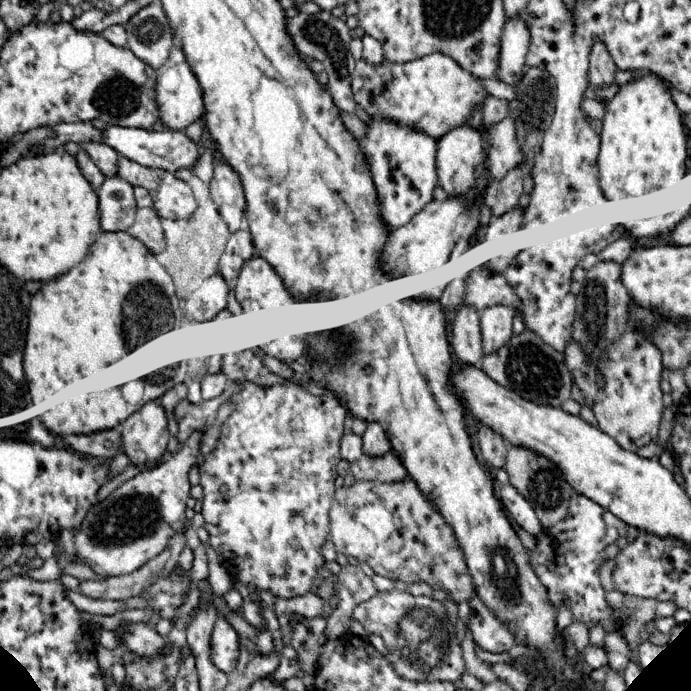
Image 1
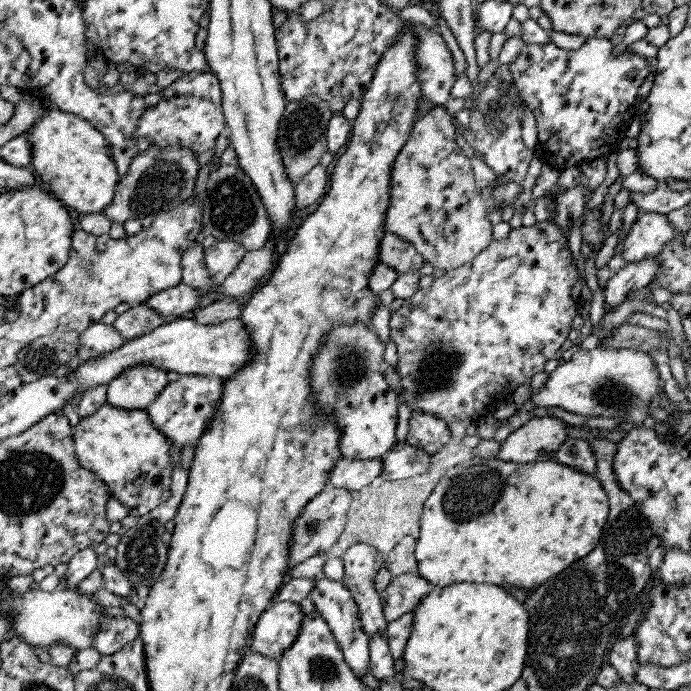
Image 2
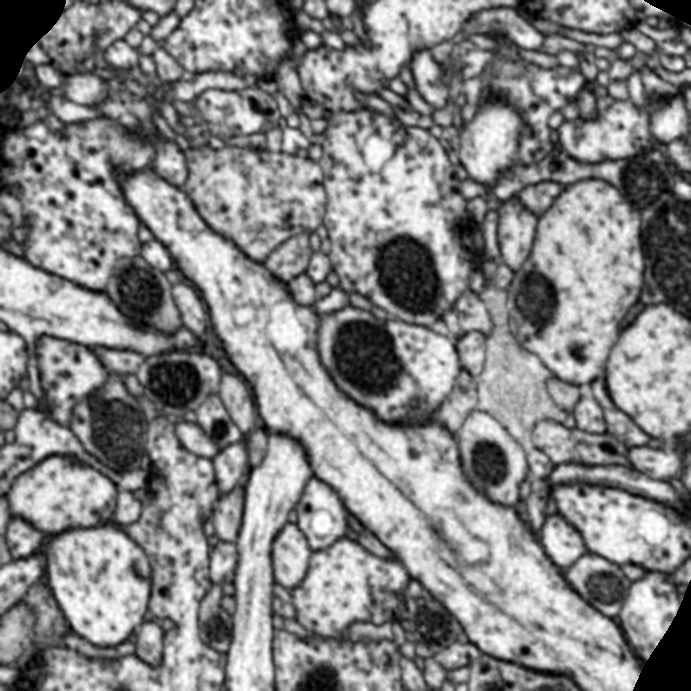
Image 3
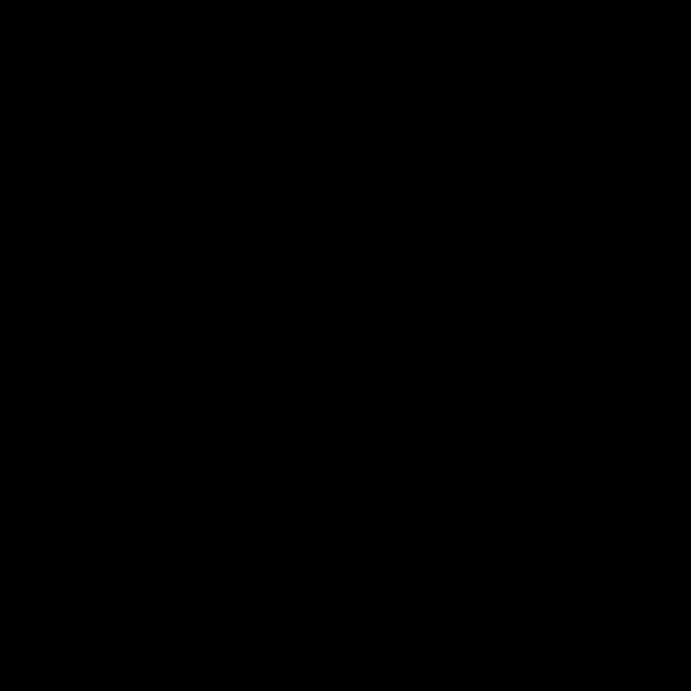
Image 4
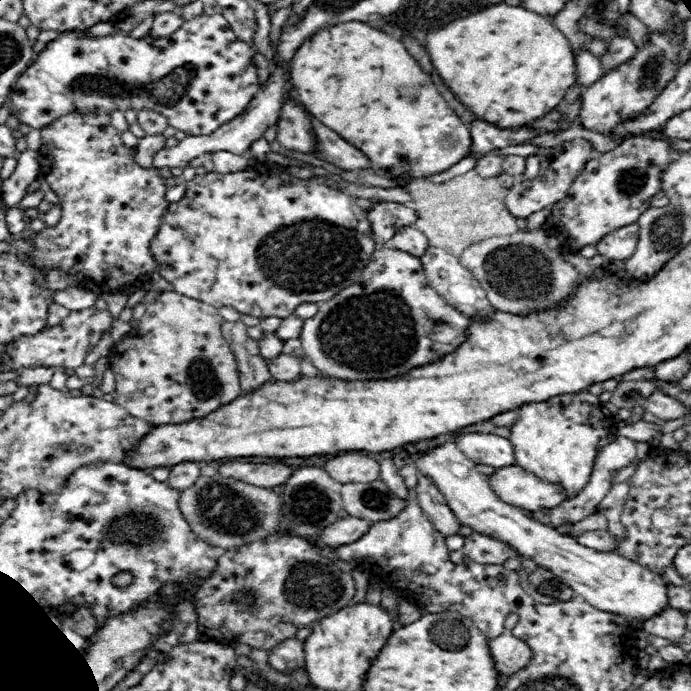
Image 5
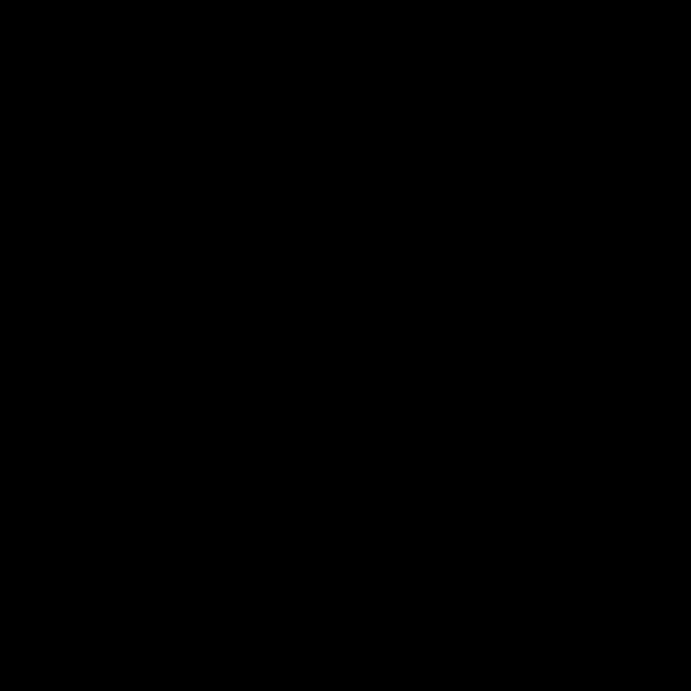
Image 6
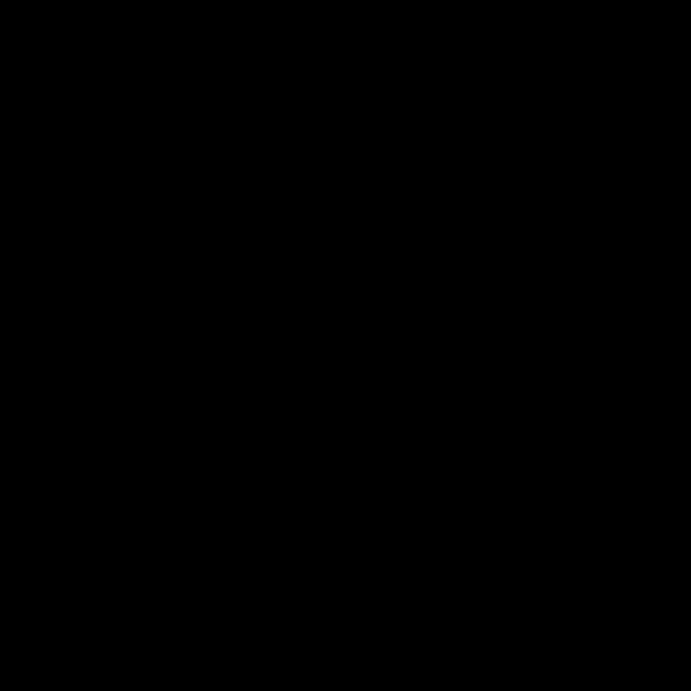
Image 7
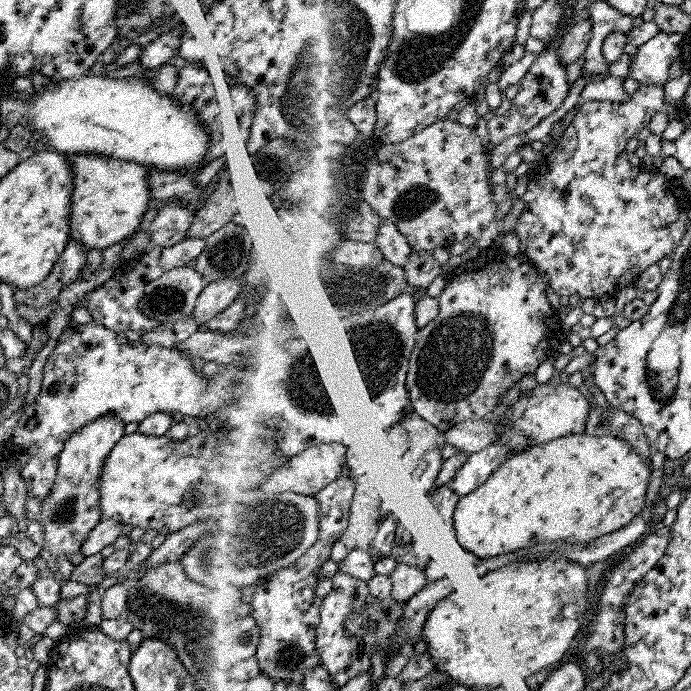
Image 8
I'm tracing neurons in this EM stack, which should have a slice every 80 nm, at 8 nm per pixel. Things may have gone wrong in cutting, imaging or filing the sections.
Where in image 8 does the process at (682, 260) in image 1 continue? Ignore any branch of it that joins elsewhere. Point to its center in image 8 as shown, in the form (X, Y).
(109, 199)

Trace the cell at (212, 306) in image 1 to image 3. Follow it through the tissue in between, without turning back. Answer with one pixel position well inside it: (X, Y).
(472, 349)

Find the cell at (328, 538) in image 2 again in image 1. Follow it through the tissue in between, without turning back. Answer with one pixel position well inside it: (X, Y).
(226, 188)

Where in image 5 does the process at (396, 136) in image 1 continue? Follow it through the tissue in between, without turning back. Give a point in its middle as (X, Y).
(495, 451)

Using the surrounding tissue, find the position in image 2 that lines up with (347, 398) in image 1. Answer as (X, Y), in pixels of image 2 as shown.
(376, 322)

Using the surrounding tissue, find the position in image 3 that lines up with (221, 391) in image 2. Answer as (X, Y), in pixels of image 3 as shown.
(328, 477)

